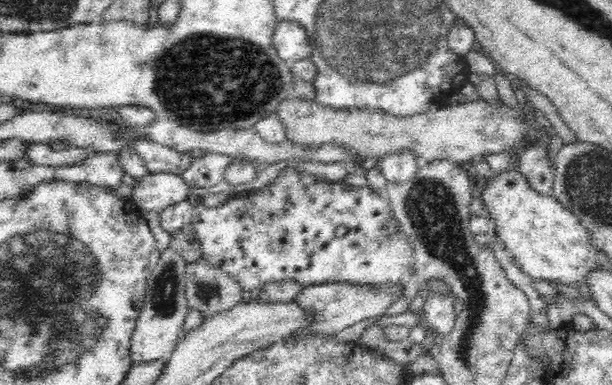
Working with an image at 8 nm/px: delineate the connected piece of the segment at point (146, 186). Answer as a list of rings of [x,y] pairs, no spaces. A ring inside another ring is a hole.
[[[171,172],[147,173],[132,188],[130,199],[142,215],[161,213],[167,207],[192,199],[192,187],[182,176]]]

